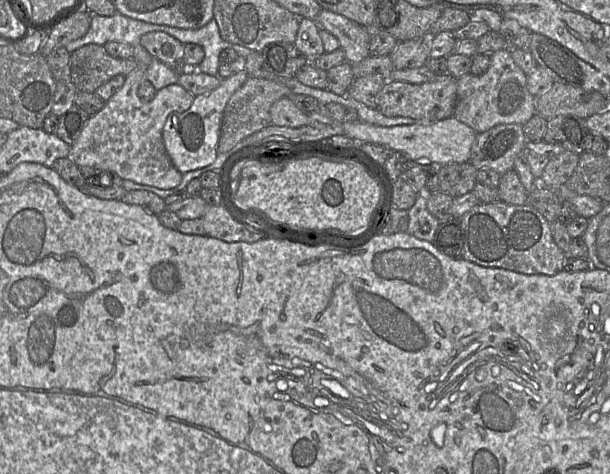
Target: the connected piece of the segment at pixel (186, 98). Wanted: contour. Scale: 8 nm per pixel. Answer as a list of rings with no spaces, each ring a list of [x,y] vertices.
[[[138,67],[125,77],[122,87],[105,103],[103,108],[89,117],[77,140],[71,145],[68,158],[77,166],[90,166],[117,174],[120,178],[142,185],[160,189],[176,187],[182,179],[182,174],[172,164],[163,144],[162,129],[171,113],[186,111],[192,104],[194,96],[178,83],[157,90],[150,101],[139,98],[137,90],[145,79],[146,68]]]

